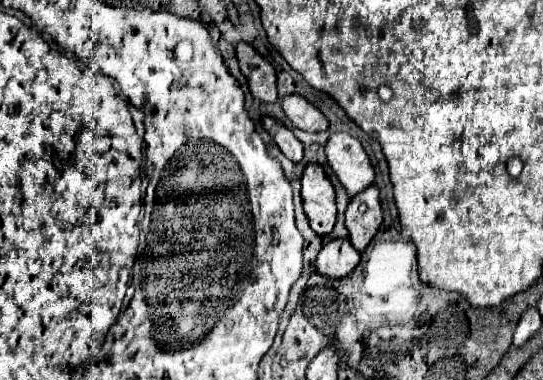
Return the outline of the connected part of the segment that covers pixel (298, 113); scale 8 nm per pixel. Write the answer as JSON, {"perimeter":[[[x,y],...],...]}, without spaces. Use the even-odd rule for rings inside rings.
{"perimeter":[[[291,94],[283,98],[283,110],[295,128],[307,132],[321,132],[329,128],[329,120],[323,116],[319,108],[307,102],[301,94]]]}

